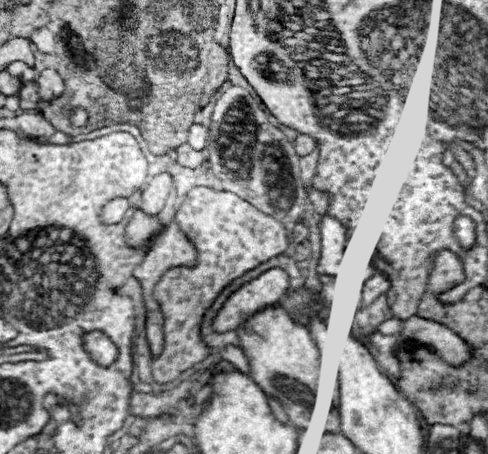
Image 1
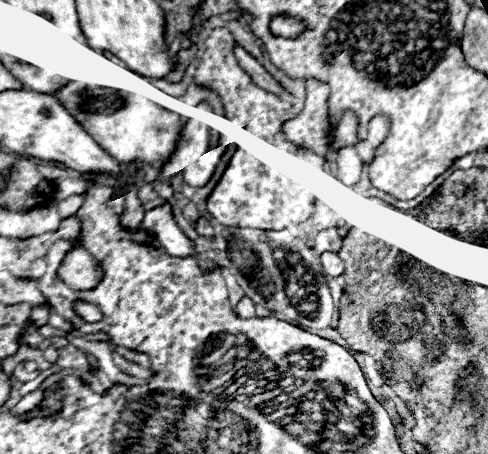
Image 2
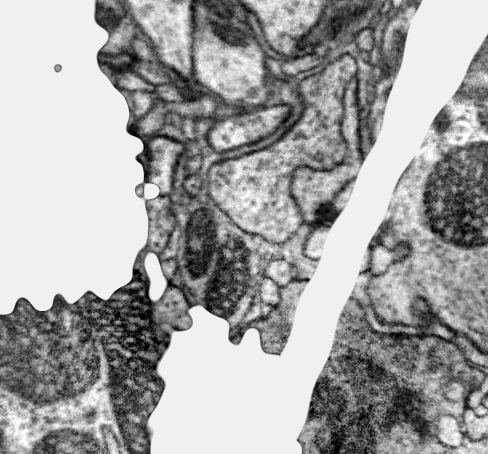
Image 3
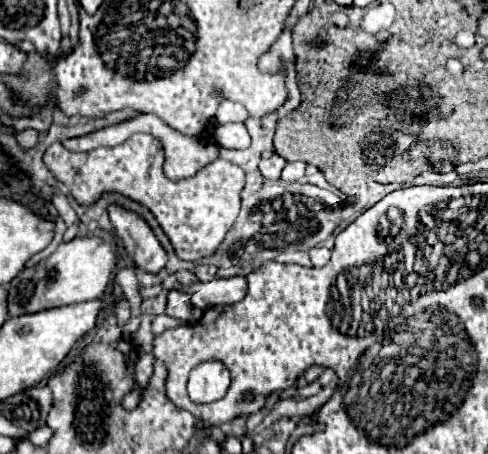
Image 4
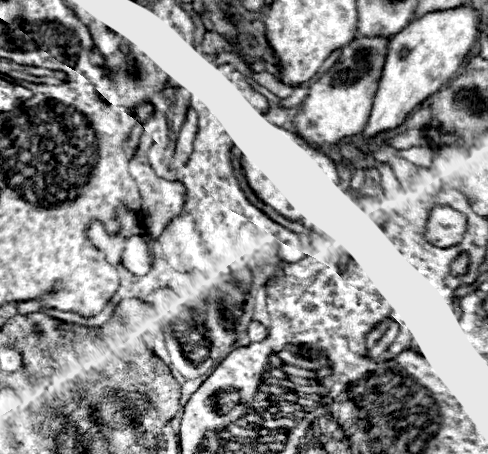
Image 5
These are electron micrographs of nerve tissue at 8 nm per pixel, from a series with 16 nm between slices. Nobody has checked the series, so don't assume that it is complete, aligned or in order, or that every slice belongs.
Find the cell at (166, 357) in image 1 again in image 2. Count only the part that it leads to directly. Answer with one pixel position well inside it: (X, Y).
(256, 189)

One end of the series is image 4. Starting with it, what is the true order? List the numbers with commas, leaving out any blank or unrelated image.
4, 3, 5, 2, 1

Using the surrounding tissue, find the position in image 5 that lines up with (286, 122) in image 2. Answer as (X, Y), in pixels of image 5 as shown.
(178, 183)

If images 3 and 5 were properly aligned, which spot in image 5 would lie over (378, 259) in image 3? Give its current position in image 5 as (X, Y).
(116, 250)

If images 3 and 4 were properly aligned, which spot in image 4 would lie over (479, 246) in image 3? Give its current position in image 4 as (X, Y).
(195, 15)

